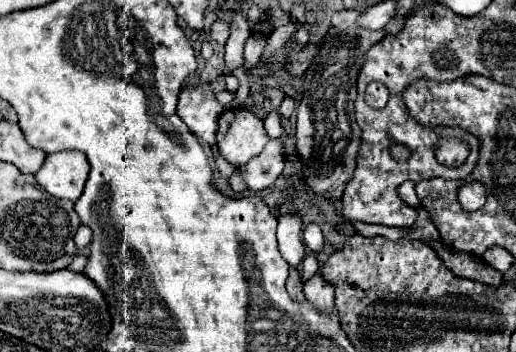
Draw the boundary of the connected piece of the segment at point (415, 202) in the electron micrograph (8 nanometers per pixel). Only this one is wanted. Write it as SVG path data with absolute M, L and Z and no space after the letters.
M412 181L402 183L402 185L398 187L398 193L400 193L400 197L402 197L406 203L410 203L412 207L420 207L420 199L418 199L418 195L416 195L416 191L414 191L414 183L412 183Z

